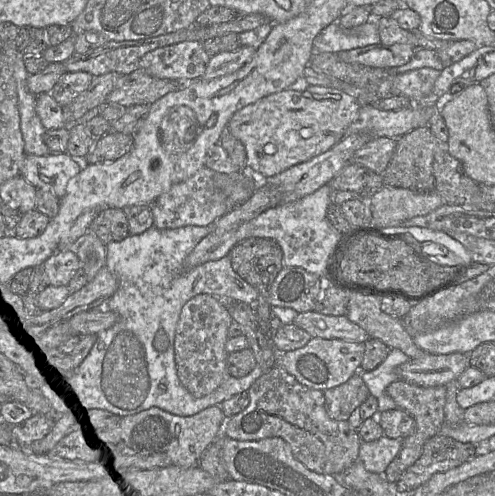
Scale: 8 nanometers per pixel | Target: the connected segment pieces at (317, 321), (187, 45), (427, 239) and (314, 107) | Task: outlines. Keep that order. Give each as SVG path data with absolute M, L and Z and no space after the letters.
M315 311L298 313L295 325L307 331L311 337L340 339L365 343L370 339L368 333L344 316L321 314Z
M184 41L157 48L139 60L138 69L157 78L182 83L202 79L211 58L202 42Z
M418 226L406 229L406 238L419 256L436 264L454 266L463 272L473 263L464 245L447 233Z
M310 85L305 90L276 92L241 108L233 114L227 128L245 146L247 170L266 179L333 147L357 119L361 107L358 99L342 90Z

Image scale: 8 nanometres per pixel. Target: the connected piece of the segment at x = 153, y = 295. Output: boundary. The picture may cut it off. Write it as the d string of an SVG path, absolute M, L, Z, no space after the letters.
M214 223L206 226L188 225L174 229L158 229L152 226L142 234L129 235L121 241L105 245L105 266L117 277L118 288L106 301L104 307L116 313L118 320L112 327L97 334L96 342L79 368L63 379L66 380L66 387L78 405L84 408L111 409L120 417L134 415L151 407L187 417L210 406L220 405L236 394L247 392L262 376L262 368L257 364L248 375L240 378L231 375L214 392L203 397L193 396L178 377L174 340L181 310L188 300L198 294L210 294L219 299L234 299L249 304L256 311L258 291L233 270L229 254L191 270L184 269L187 256L198 245L200 239L213 232L213 229Z

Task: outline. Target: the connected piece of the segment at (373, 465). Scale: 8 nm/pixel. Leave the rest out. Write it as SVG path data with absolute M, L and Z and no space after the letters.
M383 435L376 441L361 441L358 460L368 471L384 475L387 466L399 453L402 440Z

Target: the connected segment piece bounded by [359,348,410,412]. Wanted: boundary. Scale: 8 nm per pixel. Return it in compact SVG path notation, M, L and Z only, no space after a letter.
M392 348L386 360L376 369L359 371L359 375L367 385L370 395L378 401L378 412L398 408L387 394L387 387L398 380L397 368L408 362L410 358L401 350Z

